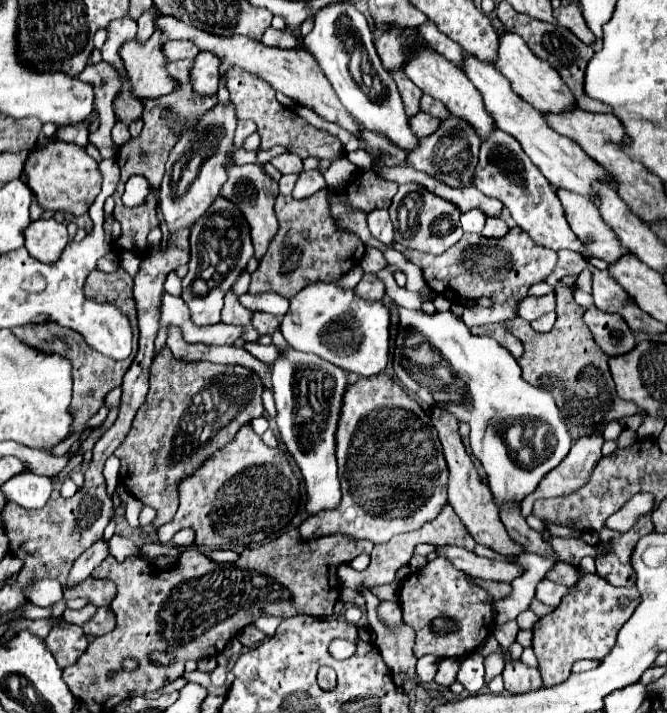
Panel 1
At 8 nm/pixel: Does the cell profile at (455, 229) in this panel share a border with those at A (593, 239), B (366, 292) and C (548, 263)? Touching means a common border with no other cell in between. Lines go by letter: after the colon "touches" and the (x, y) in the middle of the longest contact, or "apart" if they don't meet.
A: apart
B: apart
C: touches (428, 252)

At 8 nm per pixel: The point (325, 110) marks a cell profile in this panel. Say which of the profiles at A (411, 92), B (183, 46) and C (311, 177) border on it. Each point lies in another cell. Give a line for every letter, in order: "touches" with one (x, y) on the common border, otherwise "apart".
A: apart
B: touches (187, 39)
C: apart

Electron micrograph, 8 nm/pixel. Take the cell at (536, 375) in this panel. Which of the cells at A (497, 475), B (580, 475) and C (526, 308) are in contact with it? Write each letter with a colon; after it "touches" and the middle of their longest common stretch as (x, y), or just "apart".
A: touches (550, 394)
B: touches (588, 434)
C: touches (555, 301)

